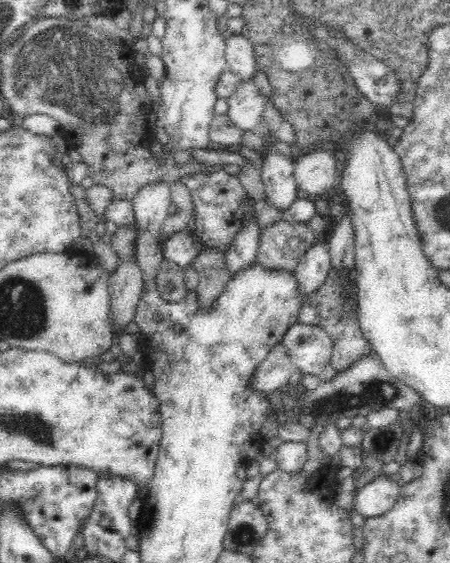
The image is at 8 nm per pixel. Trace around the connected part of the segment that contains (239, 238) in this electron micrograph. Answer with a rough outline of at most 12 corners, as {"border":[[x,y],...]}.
{"border":[[247,197],[241,203],[245,224],[225,253],[231,276],[257,262],[261,206]]}

